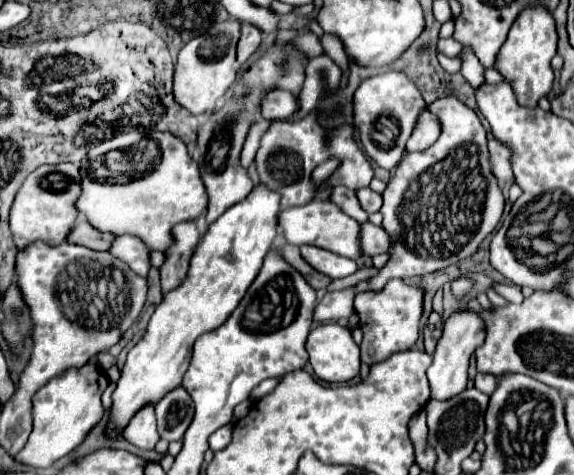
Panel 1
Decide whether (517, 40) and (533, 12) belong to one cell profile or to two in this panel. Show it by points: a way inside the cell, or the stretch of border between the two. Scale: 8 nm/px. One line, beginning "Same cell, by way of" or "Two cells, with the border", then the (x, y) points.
Same cell, by way of (520, 35), (526, 19)

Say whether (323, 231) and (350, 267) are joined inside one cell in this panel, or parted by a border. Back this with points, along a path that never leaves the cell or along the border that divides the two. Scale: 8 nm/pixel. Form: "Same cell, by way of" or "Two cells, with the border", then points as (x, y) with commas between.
Two cells, with the border (300, 247), (303, 244), (318, 246), (355, 261)

